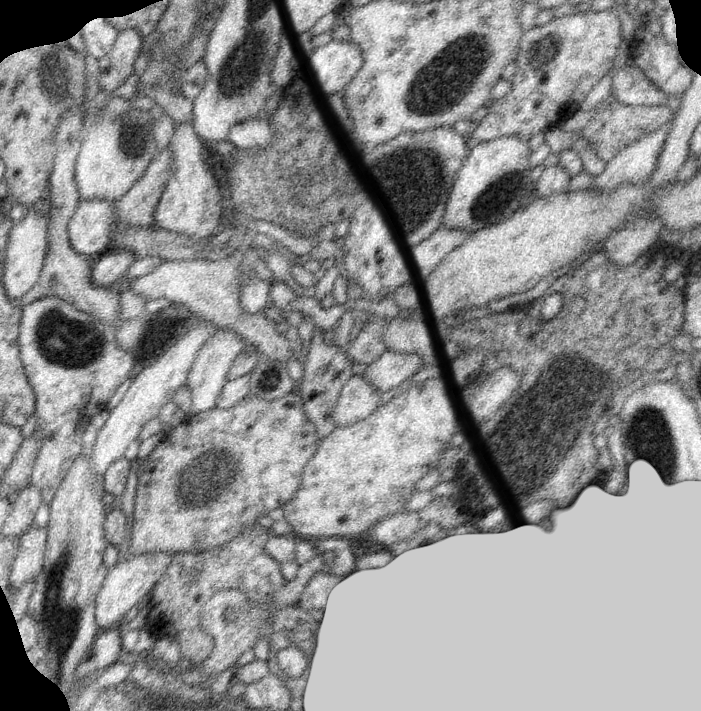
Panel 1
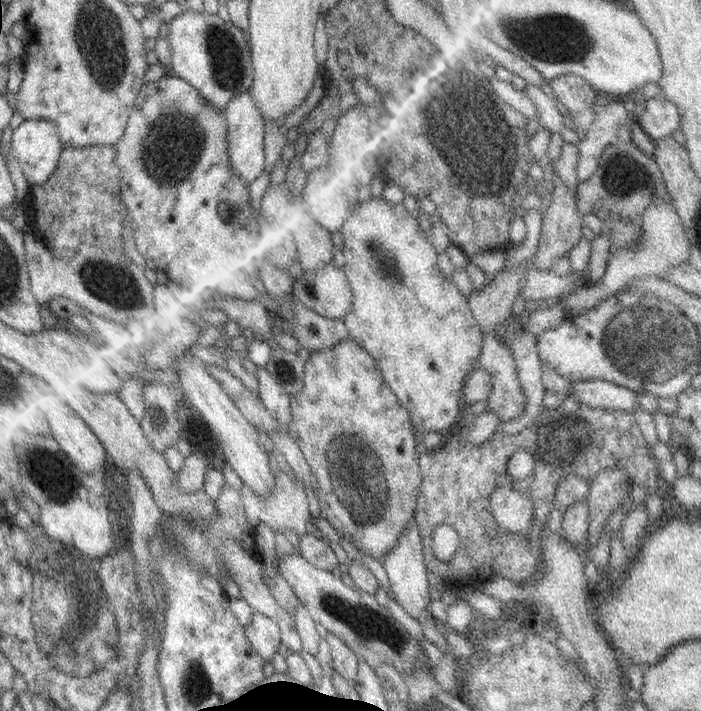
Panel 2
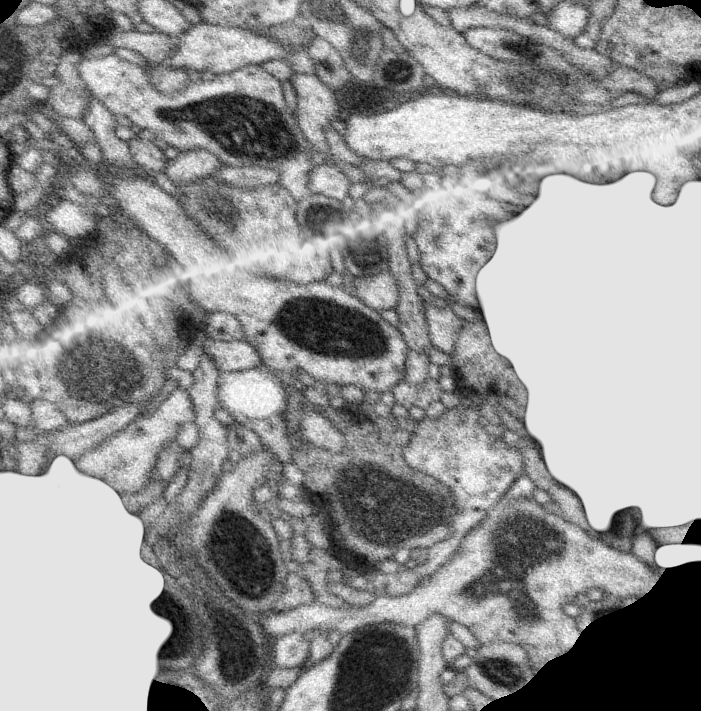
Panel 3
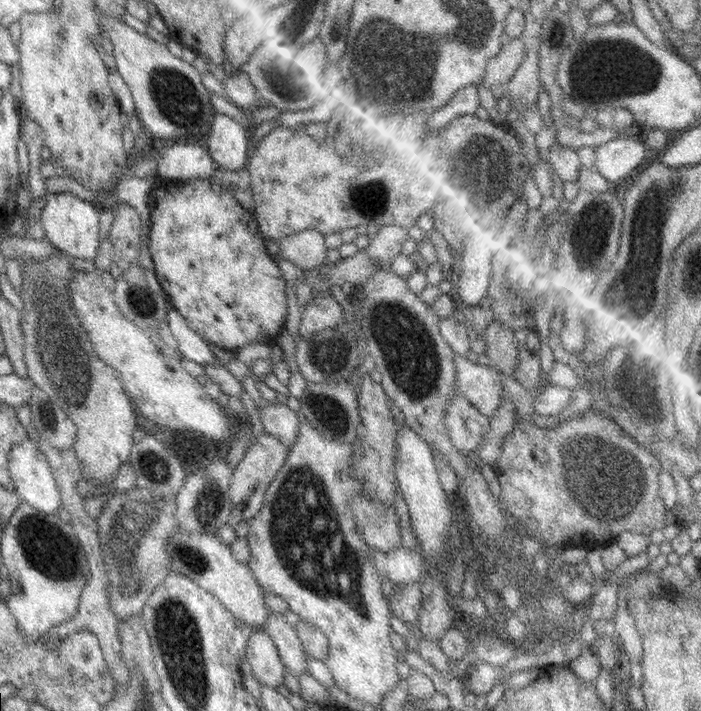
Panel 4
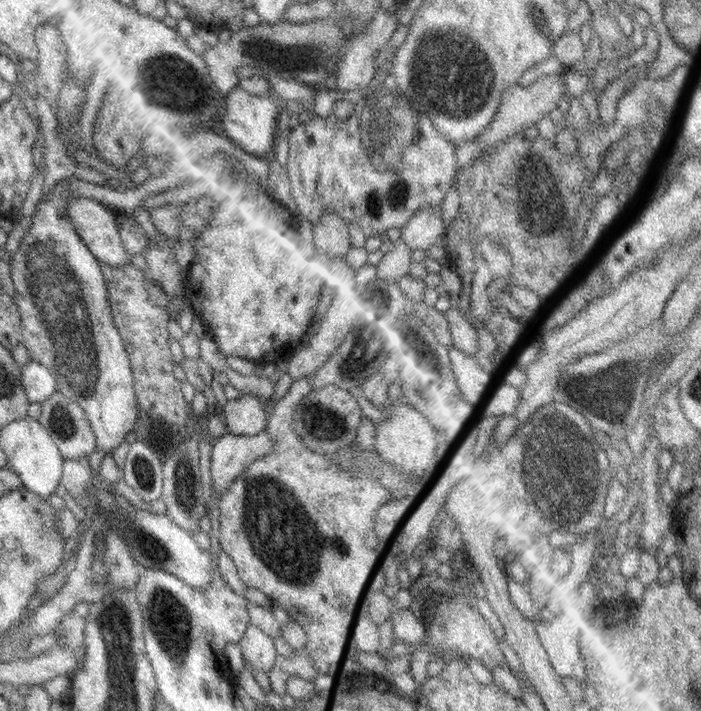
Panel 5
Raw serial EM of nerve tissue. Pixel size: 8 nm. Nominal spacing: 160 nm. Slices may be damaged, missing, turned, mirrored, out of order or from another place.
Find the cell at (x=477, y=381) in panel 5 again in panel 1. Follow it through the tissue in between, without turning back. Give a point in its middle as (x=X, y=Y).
(x=320, y=592)

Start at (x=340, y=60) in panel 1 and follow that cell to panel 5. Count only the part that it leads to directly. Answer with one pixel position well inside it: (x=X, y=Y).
(x=94, y=222)

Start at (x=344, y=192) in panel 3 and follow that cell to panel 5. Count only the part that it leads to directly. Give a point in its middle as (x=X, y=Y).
(x=241, y=415)

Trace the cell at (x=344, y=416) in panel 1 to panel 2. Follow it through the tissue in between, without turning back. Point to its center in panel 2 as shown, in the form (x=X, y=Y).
(x=324, y=291)

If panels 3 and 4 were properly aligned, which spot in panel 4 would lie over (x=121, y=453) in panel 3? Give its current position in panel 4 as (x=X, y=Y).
(x=640, y=414)

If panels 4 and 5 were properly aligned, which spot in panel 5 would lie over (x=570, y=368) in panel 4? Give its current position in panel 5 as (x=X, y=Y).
(x=546, y=376)

